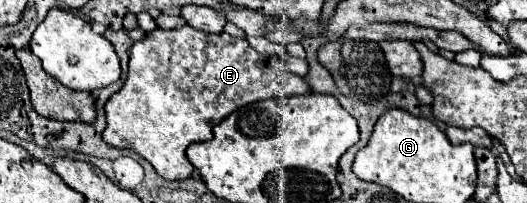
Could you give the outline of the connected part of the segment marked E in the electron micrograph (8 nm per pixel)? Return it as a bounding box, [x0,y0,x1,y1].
[102,25,310,181]

